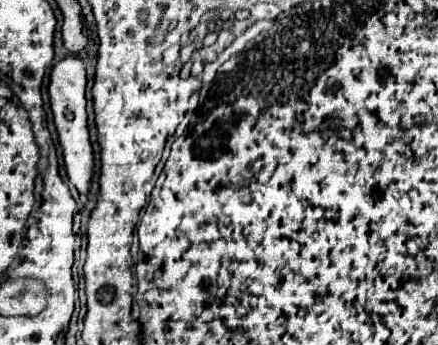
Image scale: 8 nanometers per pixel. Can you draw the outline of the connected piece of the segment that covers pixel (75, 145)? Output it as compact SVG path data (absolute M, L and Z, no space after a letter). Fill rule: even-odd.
M67 56L65 60L57 62L53 72L51 72L51 82L49 82L49 98L51 98L51 110L55 118L55 126L59 132L59 142L63 146L63 158L65 158L65 168L69 180L77 186L81 196L89 194L93 172L95 172L95 160L93 160L93 146L89 138L89 128L87 128L87 100L85 100L85 88L87 88L87 78L85 78L85 66L77 56Z

